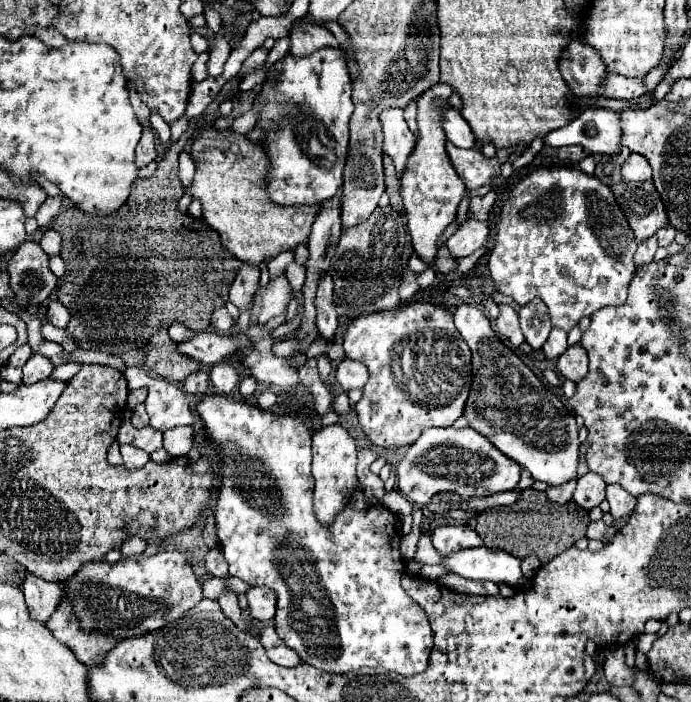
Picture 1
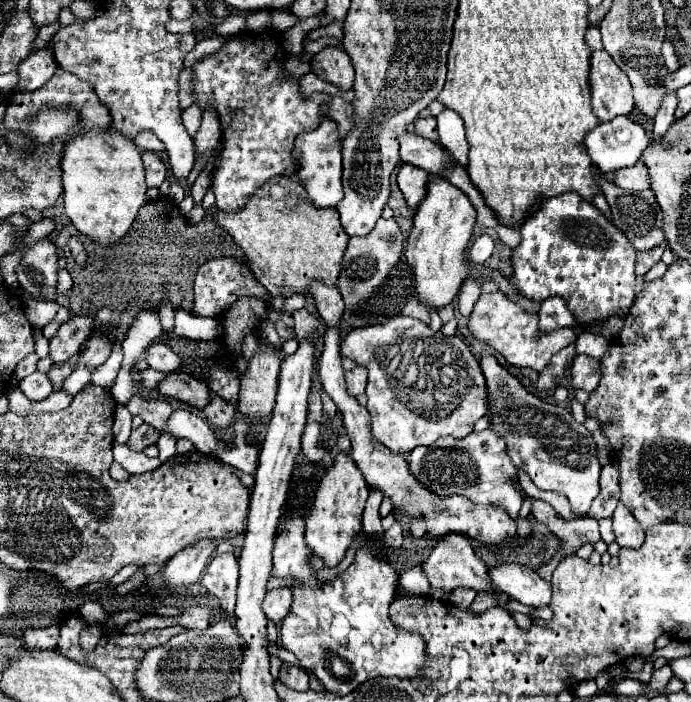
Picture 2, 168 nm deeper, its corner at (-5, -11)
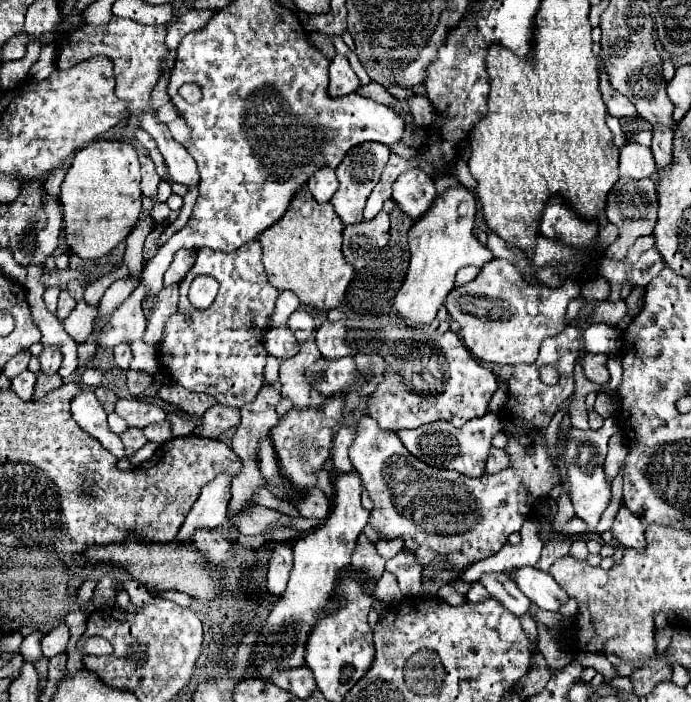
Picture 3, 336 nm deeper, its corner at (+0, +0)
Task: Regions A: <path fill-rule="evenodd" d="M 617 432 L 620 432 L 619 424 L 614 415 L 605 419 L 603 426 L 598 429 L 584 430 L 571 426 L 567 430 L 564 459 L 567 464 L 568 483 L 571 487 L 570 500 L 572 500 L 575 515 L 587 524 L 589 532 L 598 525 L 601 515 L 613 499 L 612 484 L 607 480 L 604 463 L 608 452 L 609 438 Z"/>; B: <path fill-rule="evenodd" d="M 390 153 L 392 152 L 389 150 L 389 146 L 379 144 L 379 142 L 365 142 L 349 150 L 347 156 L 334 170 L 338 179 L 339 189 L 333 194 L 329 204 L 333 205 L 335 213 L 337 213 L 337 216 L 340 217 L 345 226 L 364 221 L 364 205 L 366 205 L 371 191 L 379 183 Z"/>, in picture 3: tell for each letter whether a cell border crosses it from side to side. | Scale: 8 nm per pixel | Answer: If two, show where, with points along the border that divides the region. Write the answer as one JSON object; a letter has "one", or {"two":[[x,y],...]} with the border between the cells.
{"A":"one","B":"one"}

